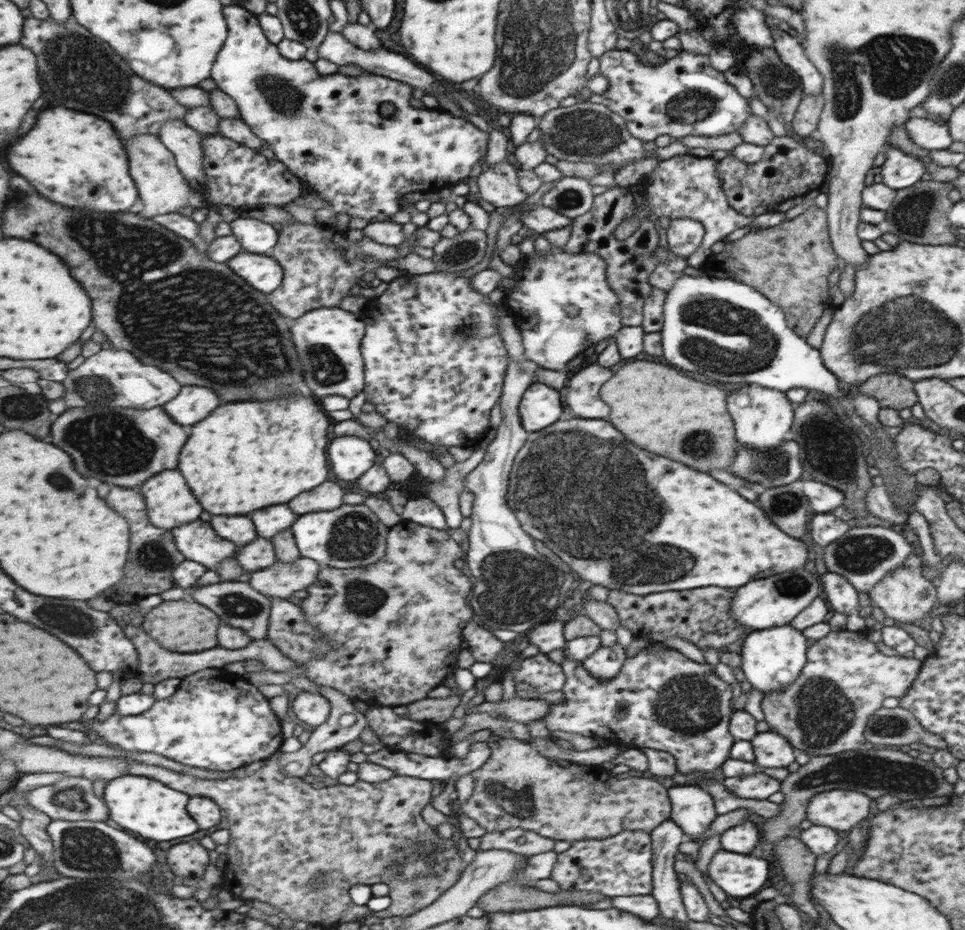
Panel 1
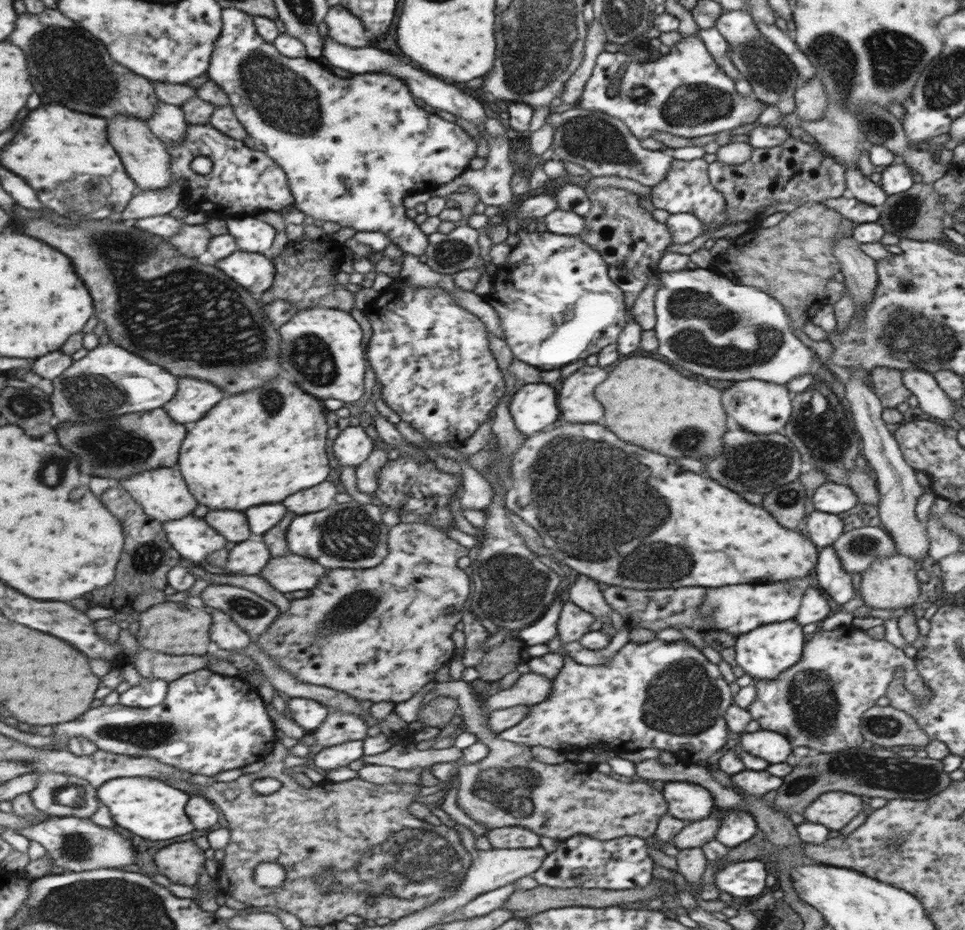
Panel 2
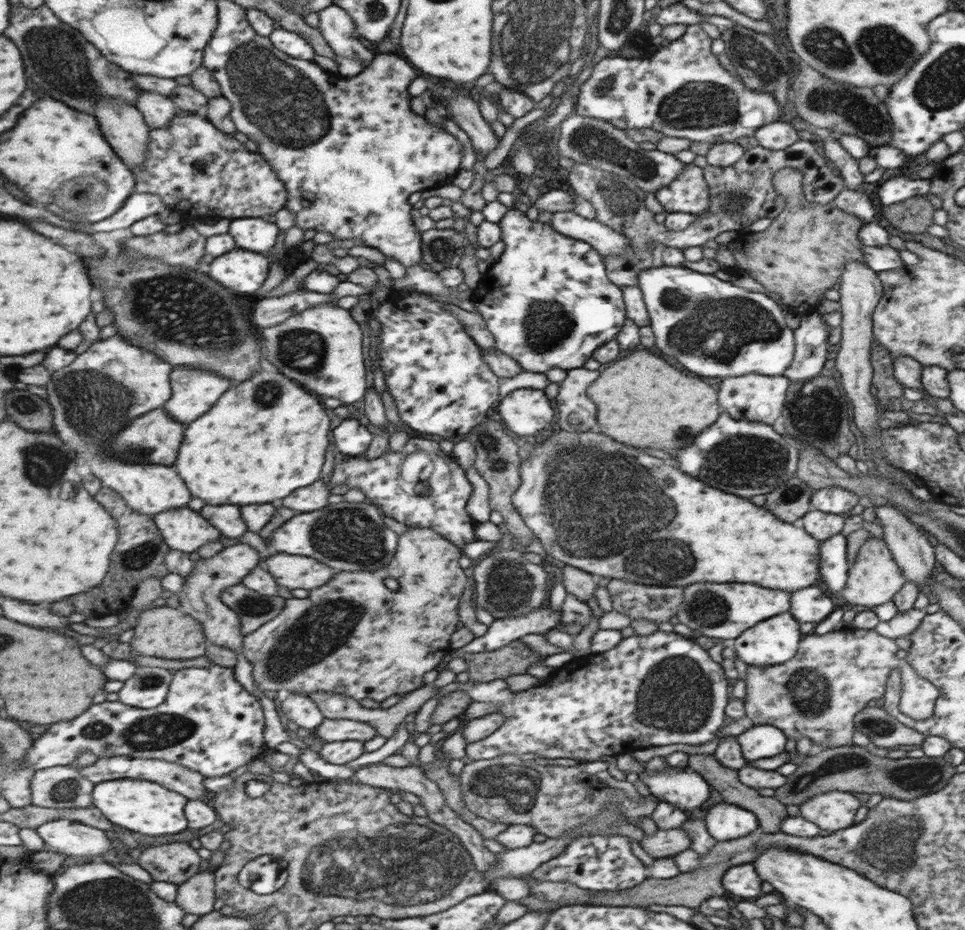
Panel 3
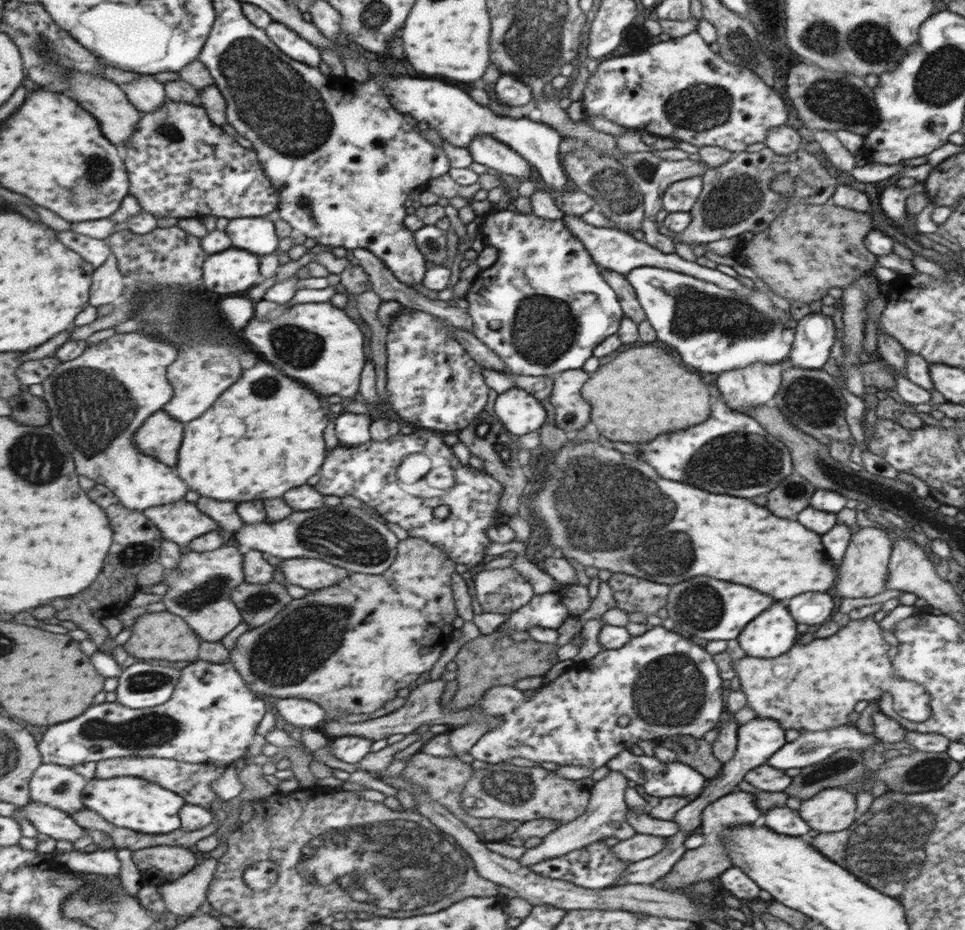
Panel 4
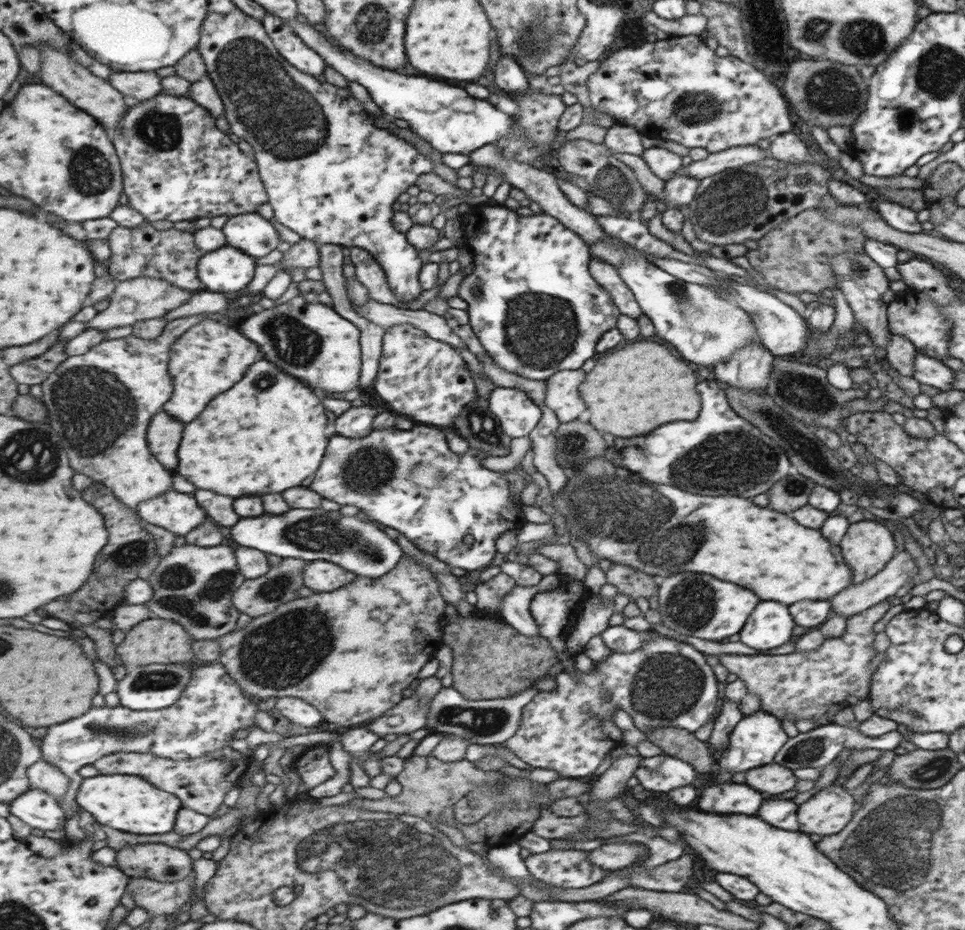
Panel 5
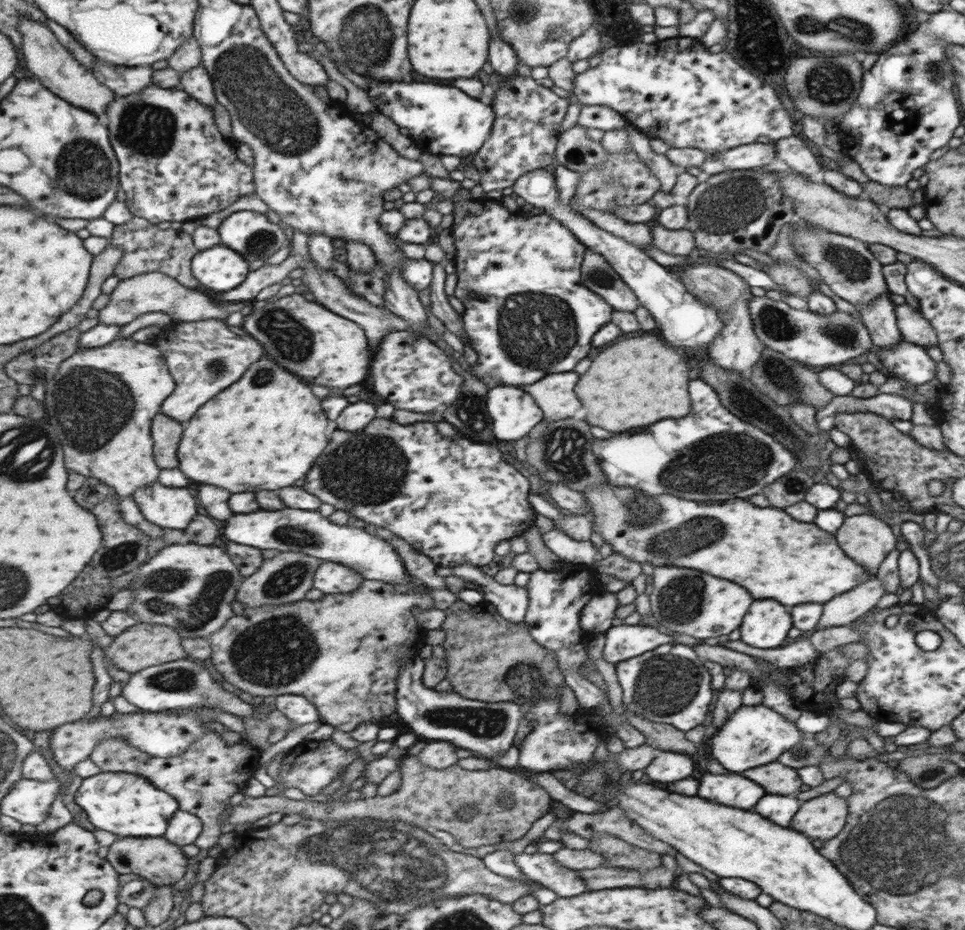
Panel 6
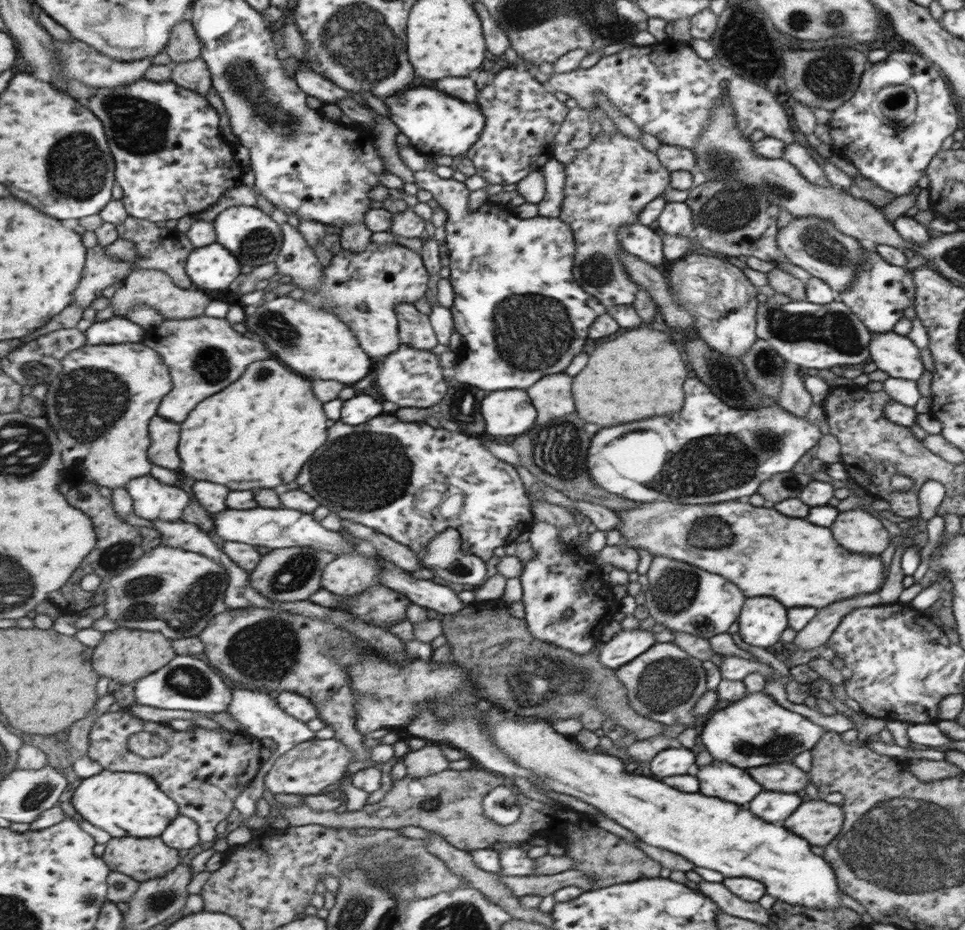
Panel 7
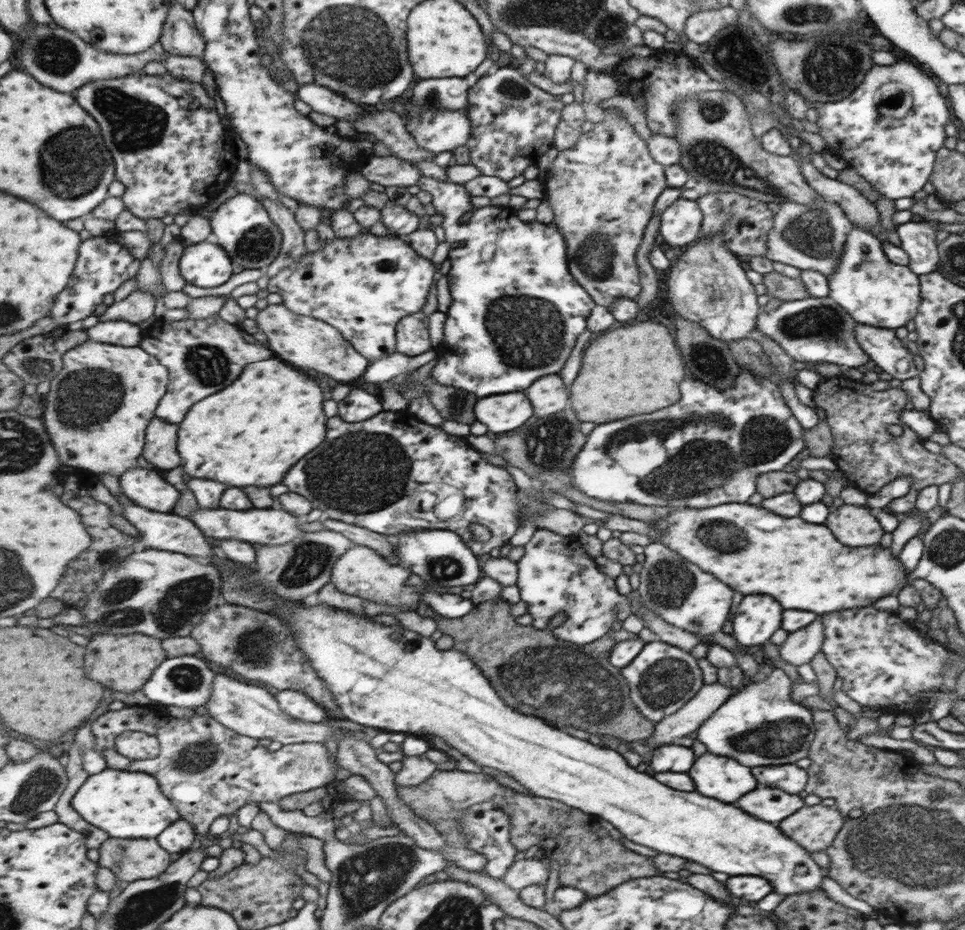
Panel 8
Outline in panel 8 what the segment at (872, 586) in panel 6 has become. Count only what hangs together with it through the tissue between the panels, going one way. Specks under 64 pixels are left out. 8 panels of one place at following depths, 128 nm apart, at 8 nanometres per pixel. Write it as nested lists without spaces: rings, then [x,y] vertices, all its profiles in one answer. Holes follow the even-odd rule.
[[[812,622],[804,630],[792,632],[786,642],[780,645],[780,658],[792,666],[809,664],[812,658],[821,650],[824,640],[824,626],[822,622]]]

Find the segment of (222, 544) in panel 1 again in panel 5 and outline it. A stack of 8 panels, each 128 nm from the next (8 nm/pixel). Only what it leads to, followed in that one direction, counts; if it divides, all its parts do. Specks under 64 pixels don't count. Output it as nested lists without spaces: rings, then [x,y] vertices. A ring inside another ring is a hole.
[[[167,492],[162,496],[140,503],[139,514],[146,522],[162,527],[175,536],[188,536],[206,518],[206,510],[198,504],[196,496],[184,492]]]

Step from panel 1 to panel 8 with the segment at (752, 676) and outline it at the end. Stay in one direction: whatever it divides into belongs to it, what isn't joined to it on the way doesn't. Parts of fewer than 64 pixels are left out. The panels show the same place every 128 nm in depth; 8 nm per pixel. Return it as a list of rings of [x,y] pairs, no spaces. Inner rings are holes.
[[[768,594],[744,596],[732,620],[734,634],[740,645],[754,650],[754,644],[764,645],[780,628],[782,606]]]

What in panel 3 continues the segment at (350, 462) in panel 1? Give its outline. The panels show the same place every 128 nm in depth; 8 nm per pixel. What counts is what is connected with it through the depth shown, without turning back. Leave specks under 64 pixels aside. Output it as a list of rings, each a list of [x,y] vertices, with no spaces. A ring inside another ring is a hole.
[[[340,412],[340,420],[344,420],[344,422],[340,422],[342,426],[338,426],[334,430],[340,452],[352,458],[364,454],[372,442],[372,434],[366,430],[366,424],[360,426],[358,420],[354,420],[350,416],[344,417],[342,412]]]

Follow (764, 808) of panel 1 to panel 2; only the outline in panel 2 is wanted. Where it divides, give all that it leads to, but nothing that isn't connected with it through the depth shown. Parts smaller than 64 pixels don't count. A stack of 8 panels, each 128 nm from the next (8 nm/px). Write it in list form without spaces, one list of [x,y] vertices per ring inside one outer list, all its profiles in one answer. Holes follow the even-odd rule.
[[[658,758],[634,764],[636,774],[642,778],[668,782],[685,780],[707,788],[720,810],[736,808],[749,810],[748,801],[742,795],[724,788],[704,766],[688,765],[681,761],[674,765],[666,765]]]

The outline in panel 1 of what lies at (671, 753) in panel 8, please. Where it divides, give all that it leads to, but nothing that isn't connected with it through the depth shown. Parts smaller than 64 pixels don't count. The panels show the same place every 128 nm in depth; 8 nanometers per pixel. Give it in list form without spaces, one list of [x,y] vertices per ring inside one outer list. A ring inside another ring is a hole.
[[[678,785],[668,789],[671,802],[671,819],[683,827],[684,832],[692,841],[706,840],[703,834],[709,829],[716,818],[714,800],[708,792],[698,785],[684,785],[680,790]]]

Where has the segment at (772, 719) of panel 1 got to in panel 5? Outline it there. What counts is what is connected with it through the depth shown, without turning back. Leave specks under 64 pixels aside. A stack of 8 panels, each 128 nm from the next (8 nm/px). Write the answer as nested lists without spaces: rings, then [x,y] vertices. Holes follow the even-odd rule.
[[[882,601],[866,610],[861,611],[847,619],[846,632],[842,637],[826,639],[818,649],[808,652],[798,652],[784,654],[783,656],[770,656],[758,654],[754,656],[744,656],[744,654],[720,654],[718,659],[720,663],[736,674],[737,678],[747,684],[747,691],[750,694],[756,694],[761,700],[761,709],[767,713],[772,713],[780,718],[781,722],[788,713],[788,716],[794,716],[794,722],[800,719],[812,719],[817,722],[817,726],[832,723],[836,712],[840,712],[848,696],[856,696],[861,700],[867,699],[871,692],[871,680],[874,677],[875,670],[870,667],[870,662],[877,655],[872,644],[874,644],[874,632],[872,626],[882,620],[882,616],[890,610],[893,601]]]

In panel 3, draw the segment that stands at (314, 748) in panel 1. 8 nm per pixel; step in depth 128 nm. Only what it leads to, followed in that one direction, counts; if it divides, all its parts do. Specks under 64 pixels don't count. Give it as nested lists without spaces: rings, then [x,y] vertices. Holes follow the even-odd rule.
[[[327,718],[321,727],[315,730],[326,742],[340,742],[350,738],[366,742],[377,735],[377,730],[368,723],[348,719]]]

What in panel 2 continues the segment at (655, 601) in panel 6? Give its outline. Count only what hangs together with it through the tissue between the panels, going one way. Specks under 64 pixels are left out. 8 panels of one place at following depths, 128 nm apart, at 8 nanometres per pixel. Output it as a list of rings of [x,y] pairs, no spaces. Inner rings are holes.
[[[790,580],[774,584],[744,584],[744,586],[724,586],[724,588],[706,588],[706,598],[699,606],[699,614],[705,620],[711,620],[711,626],[728,634],[743,635],[762,625],[771,625],[798,616],[808,580]]]

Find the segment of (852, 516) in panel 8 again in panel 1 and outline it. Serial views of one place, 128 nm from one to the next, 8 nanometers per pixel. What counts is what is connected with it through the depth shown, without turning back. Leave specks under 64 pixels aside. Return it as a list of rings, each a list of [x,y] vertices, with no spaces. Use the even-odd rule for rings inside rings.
[[[912,554],[904,564],[894,569],[892,574],[884,576],[882,582],[878,582],[867,594],[883,610],[886,617],[893,618],[896,622],[919,626],[920,620],[926,619],[926,614],[936,602],[936,584],[922,576],[922,560]]]

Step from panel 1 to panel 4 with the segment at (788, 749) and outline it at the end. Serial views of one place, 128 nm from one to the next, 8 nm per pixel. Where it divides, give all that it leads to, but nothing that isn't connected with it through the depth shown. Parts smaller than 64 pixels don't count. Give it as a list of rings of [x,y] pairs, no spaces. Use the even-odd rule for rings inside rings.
[[[755,717],[754,719],[746,722],[744,725],[740,725],[737,728],[737,747],[735,755],[728,760],[727,763],[723,763],[721,773],[713,779],[710,779],[708,786],[704,787],[703,793],[694,801],[690,801],[688,805],[681,808],[675,815],[673,820],[680,827],[680,830],[667,837],[667,845],[656,855],[650,858],[630,863],[629,867],[621,874],[621,877],[615,882],[616,885],[622,886],[625,884],[645,884],[652,885],[657,882],[659,878],[667,875],[670,872],[673,864],[680,860],[680,857],[687,851],[684,845],[684,840],[689,837],[689,834],[693,830],[697,830],[702,825],[703,810],[712,804],[712,802],[718,800],[720,796],[728,794],[734,790],[734,786],[738,785],[738,782],[744,780],[744,774],[747,774],[749,770],[756,768],[762,764],[767,764],[775,753],[778,753],[784,745],[787,744],[784,737],[784,729],[780,726],[780,723],[776,719]]]

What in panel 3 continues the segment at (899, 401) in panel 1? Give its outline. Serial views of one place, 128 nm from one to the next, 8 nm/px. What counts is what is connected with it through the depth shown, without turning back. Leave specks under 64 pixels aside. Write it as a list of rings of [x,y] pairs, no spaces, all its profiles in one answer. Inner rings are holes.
[[[873,345],[872,366],[875,367],[875,386],[878,389],[877,397],[882,405],[888,408],[889,400],[898,399],[903,395],[903,384],[900,384],[893,375],[893,358],[885,351],[883,345]]]

